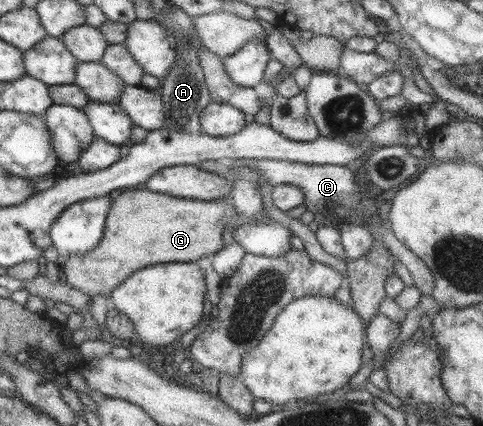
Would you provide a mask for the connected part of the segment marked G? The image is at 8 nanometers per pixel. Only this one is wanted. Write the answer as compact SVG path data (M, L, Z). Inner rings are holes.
M126 189L111 201L99 242L85 254L68 256L59 269L60 276L66 278L66 283L71 288L80 290L90 298L97 296L97 294L108 298L110 292L136 270L154 264L195 262L201 256L213 256L223 247L221 232L223 232L225 224L236 215L236 210L228 198L205 202L204 200L177 198L146 189Z

